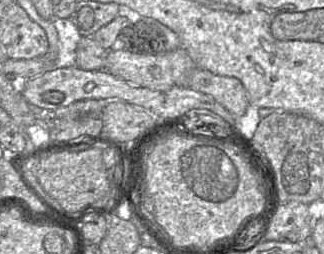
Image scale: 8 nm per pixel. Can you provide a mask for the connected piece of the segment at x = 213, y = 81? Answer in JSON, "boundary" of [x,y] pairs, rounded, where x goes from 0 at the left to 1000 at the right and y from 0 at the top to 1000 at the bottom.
{"boundary":[[[602,264],[583,307],[583,346],[654,378],[722,461],[744,461],[769,417],[759,350],[722,303],[664,295],[645,276]]]}

